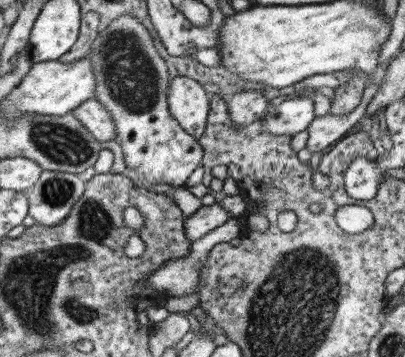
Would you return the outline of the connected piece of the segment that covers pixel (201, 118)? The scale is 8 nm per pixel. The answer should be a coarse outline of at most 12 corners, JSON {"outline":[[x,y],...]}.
{"outline":[[170,78],[168,105],[197,140],[208,121],[207,91],[194,79]]}

